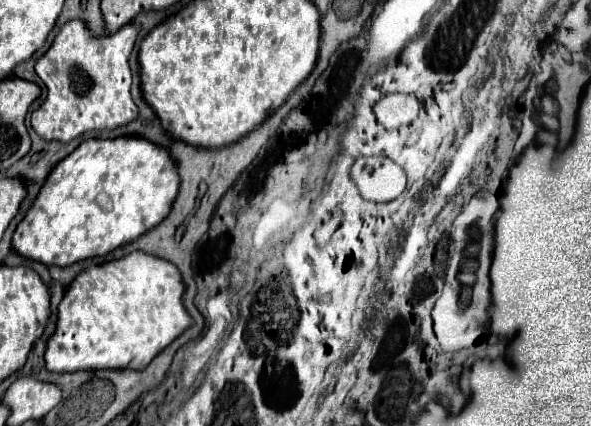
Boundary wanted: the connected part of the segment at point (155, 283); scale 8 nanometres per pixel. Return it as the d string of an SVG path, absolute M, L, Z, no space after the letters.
M135 251L123 259L79 273L67 287L63 301L59 303L57 329L47 341L45 363L49 371L83 371L83 369L143 369L151 359L173 343L185 329L193 325L193 319L183 307L181 295L185 287L177 267L165 259Z

